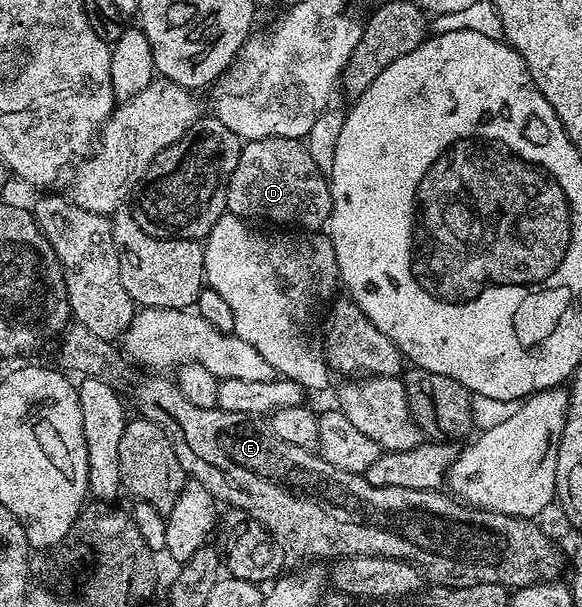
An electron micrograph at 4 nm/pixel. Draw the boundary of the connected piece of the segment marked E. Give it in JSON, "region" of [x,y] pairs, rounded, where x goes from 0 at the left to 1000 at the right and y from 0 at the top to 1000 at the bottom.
{"region":[[[244,618],[230,628],[230,661],[237,666],[237,674],[249,692],[268,697],[277,703],[292,727],[302,736],[302,750],[309,756],[309,769],[332,791],[344,794],[376,827],[390,825],[395,832],[404,832],[411,847],[421,848],[443,858],[481,895],[481,901],[500,919],[505,918],[567,918],[565,921],[586,921],[589,918],[665,918],[667,921],[687,921],[704,924],[725,939],[730,952],[747,964],[768,964],[770,967],[818,967],[818,960],[852,960],[866,964],[881,974],[899,970],[902,964],[921,964],[926,957],[948,957],[964,952],[966,944],[966,911],[945,893],[945,885],[909,852],[881,852],[880,848],[859,848],[852,842],[837,839],[820,839],[814,832],[802,832],[799,825],[787,824],[785,819],[766,809],[749,806],[730,806],[715,809],[708,802],[646,802],[632,796],[629,784],[605,776],[584,776],[584,769],[570,769],[557,755],[546,751],[545,745],[507,736],[503,730],[488,730],[481,717],[474,717],[464,708],[462,699],[448,685],[428,680],[400,680],[385,677],[378,672],[352,674],[337,671],[332,664],[323,664],[316,651],[306,643],[304,633],[292,628],[285,618]]]}

